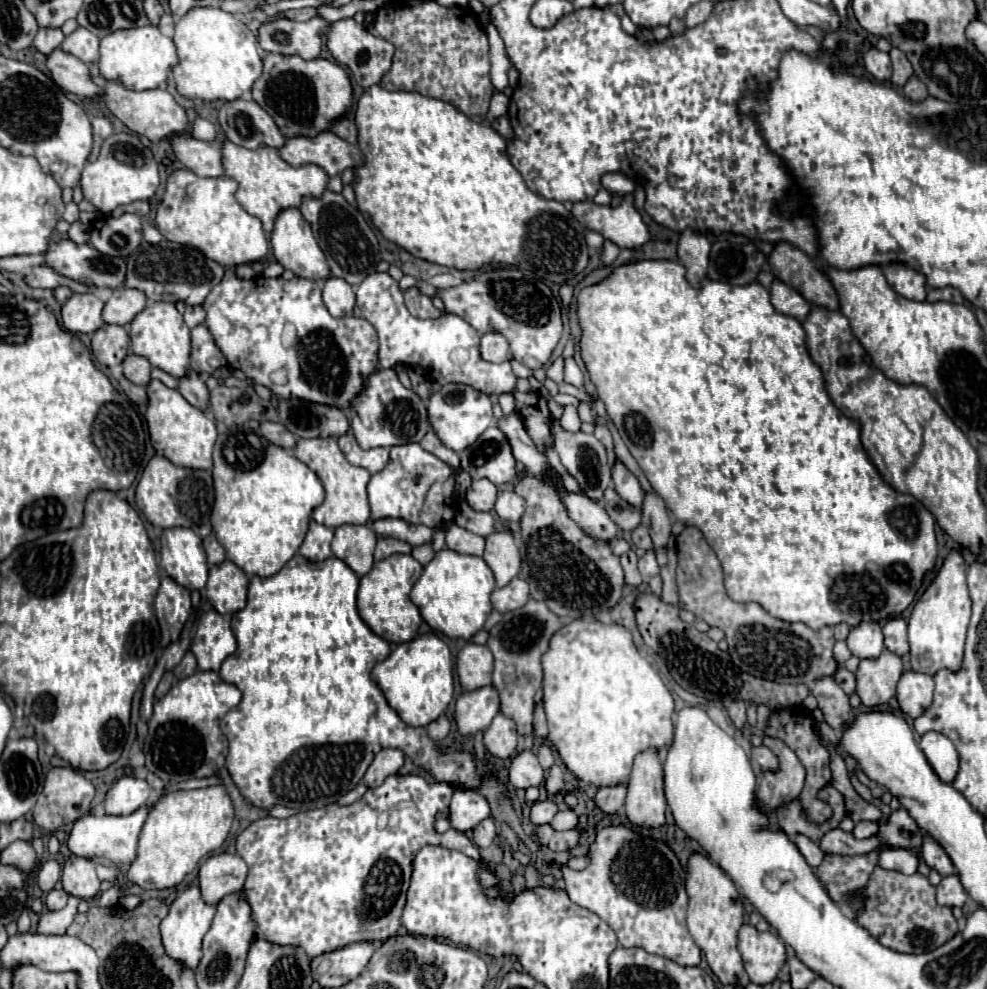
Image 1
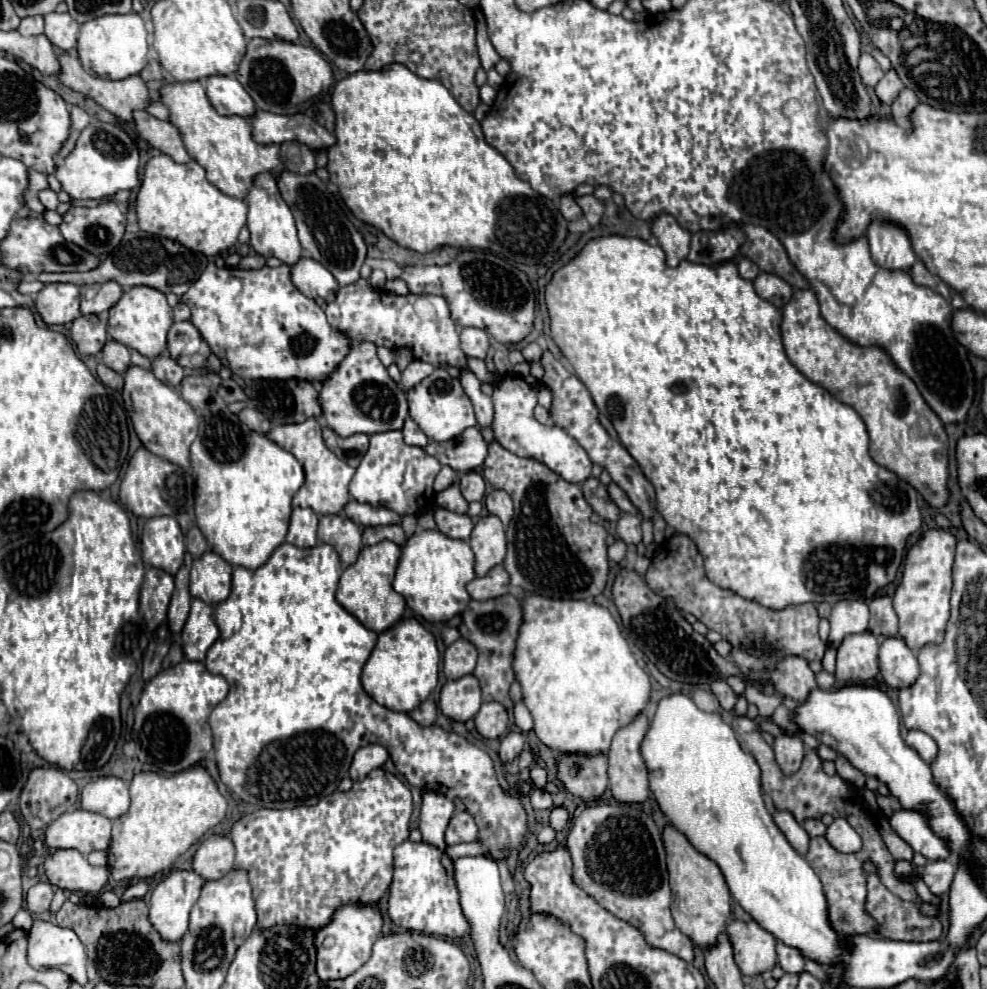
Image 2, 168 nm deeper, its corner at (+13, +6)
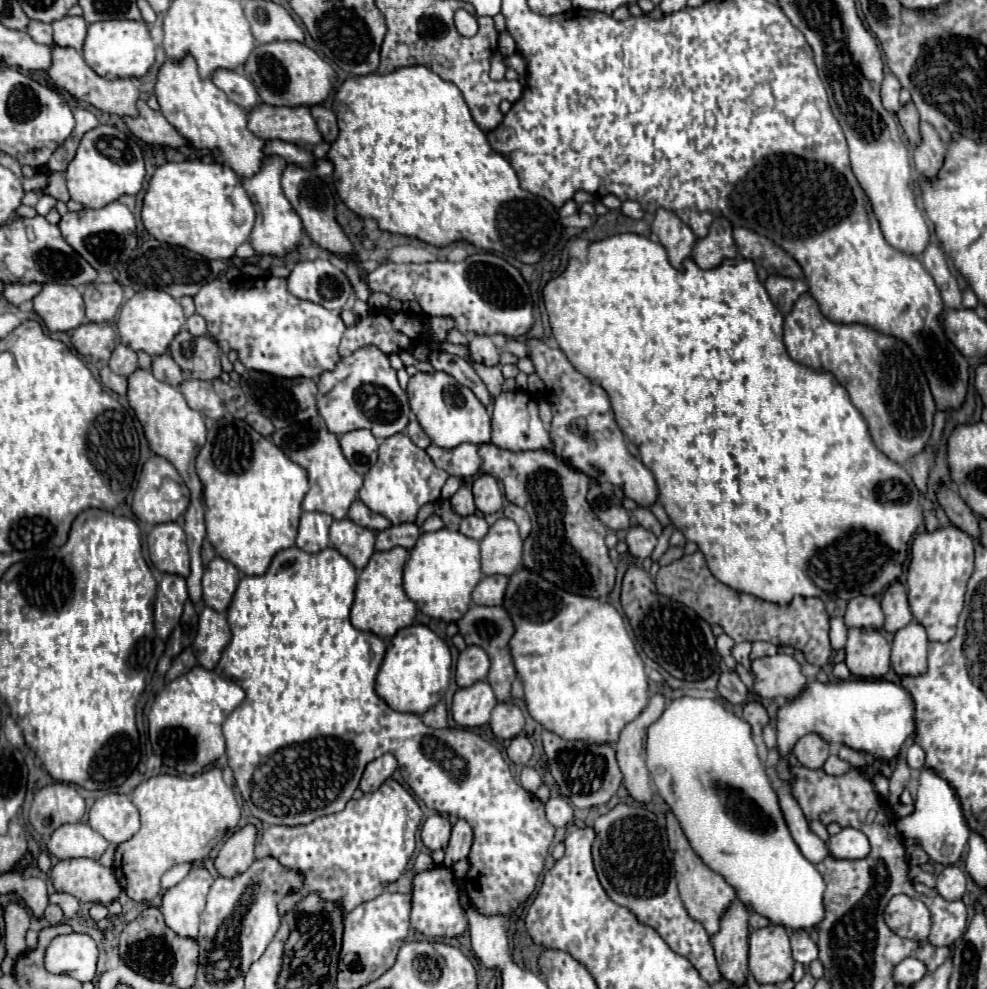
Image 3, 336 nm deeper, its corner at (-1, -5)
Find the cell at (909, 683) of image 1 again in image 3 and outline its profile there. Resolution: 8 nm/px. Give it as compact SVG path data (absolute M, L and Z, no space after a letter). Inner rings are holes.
M910 621L898 629L892 639L892 667L898 675L920 675L926 671L926 629L918 621Z

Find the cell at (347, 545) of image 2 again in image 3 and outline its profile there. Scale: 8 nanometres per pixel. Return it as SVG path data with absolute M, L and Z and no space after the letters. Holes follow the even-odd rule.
M340 519L330 527L330 545L362 571L374 553L374 531L360 527L350 519Z

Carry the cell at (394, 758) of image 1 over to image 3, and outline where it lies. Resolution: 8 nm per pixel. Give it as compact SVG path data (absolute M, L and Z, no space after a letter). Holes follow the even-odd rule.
M386 753L386 755L382 755L382 757L374 759L374 761L370 761L370 763L366 765L364 775L362 775L360 789L362 789L364 793L376 791L376 789L394 773L396 767L398 767L398 763L396 763L396 759L394 759L390 753Z

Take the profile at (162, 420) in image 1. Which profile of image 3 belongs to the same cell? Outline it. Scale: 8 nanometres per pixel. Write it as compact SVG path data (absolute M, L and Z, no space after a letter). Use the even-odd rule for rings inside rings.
M136 369L130 377L128 377L128 403L130 407L134 409L138 421L142 423L142 429L144 429L144 435L150 443L150 449L168 459L176 471L180 473L180 477L184 479L184 483L188 485L190 489L190 507L186 509L184 513L184 531L186 531L186 537L188 537L188 549L190 549L190 559L192 559L192 573L188 575L186 583L188 583L188 595L190 599L196 603L200 601L202 597L202 585L200 585L200 579L202 579L202 561L200 561L200 547L202 547L202 541L206 537L206 529L204 529L204 507L202 507L202 485L200 485L200 479L194 471L194 459L200 451L200 447L204 445L206 441L206 427L204 427L204 417L190 409L186 399L182 397L182 393L178 389L174 389L172 385L168 383L160 383L150 371L144 371L144 369Z

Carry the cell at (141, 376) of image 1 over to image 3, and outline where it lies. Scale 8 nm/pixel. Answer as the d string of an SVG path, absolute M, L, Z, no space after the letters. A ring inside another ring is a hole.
M120 343L120 345L116 345L116 349L112 351L112 357L110 357L110 361L108 361L108 367L110 367L114 373L118 373L118 375L128 377L132 371L138 369L136 353L134 353L130 347L126 347L126 345Z

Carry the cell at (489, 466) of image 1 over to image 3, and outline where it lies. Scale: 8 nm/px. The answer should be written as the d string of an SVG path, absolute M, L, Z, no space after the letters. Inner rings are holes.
M462 443L456 449L442 449L436 445L428 445L426 453L436 463L436 467L444 469L448 475L468 479L478 475L480 471L478 447L472 443Z

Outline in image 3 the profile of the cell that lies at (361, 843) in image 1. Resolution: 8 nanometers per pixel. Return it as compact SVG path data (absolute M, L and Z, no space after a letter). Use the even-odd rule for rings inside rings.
M386 779L378 791L366 793L358 801L350 799L348 805L340 813L324 815L308 825L298 825L298 827L284 827L284 825L282 827L268 827L256 845L256 857L272 855L280 863L284 863L286 867L296 867L306 877L304 889L300 893L286 895L282 899L282 903L280 903L282 915L286 911L290 911L298 903L298 899L302 899L310 891L318 891L318 895L322 899L338 901L344 907L344 911L352 911L360 903L378 897L384 891L382 883L396 881L402 875L402 871L408 865L408 859L414 853L416 831L418 831L420 821L422 821L422 809L414 801L414 797L398 781Z

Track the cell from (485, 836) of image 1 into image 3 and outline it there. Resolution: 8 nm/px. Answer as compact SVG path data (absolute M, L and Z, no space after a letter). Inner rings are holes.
M458 819L452 825L452 835L450 835L448 847L444 849L446 851L444 865L452 867L452 863L466 859L470 847L472 847L472 827L468 827L468 823L464 823L464 819Z

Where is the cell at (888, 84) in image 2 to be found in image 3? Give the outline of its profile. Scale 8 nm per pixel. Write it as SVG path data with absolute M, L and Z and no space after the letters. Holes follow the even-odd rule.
M908 103L908 105L904 105L896 115L898 115L898 119L900 119L900 125L902 125L902 129L904 129L910 145L912 145L912 147L918 147L922 139L920 139L920 127L918 127L918 125L920 125L920 119L918 119L916 107L914 107L912 103Z

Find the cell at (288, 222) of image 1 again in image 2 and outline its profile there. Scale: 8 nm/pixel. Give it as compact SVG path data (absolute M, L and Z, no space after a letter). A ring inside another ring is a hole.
M270 173L258 174L254 179L254 186L250 188L248 196L246 196L246 204L248 204L248 230L250 230L250 244L252 248L262 254L264 258L276 256L278 260L282 260L288 266L294 266L302 256L304 256L304 248L296 236L296 224L294 224L294 216L288 208L288 204L282 200L280 192L278 192L277 181Z

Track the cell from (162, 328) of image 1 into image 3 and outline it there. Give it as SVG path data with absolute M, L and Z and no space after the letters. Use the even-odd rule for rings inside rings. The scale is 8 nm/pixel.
M156 289L134 293L134 297L128 299L118 313L120 341L126 347L132 347L134 351L146 351L150 357L166 353L168 343L184 327L184 323L186 323L186 317L184 317L182 305L166 291L156 291Z

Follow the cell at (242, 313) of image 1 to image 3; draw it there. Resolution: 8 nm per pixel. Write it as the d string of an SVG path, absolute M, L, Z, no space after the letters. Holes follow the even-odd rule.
M250 277L240 281L214 279L196 295L196 313L208 323L210 335L230 353L236 351L246 369L280 377L318 377L320 371L336 367L338 345L346 331L338 311L324 309L312 301L296 299L286 289L286 279Z

